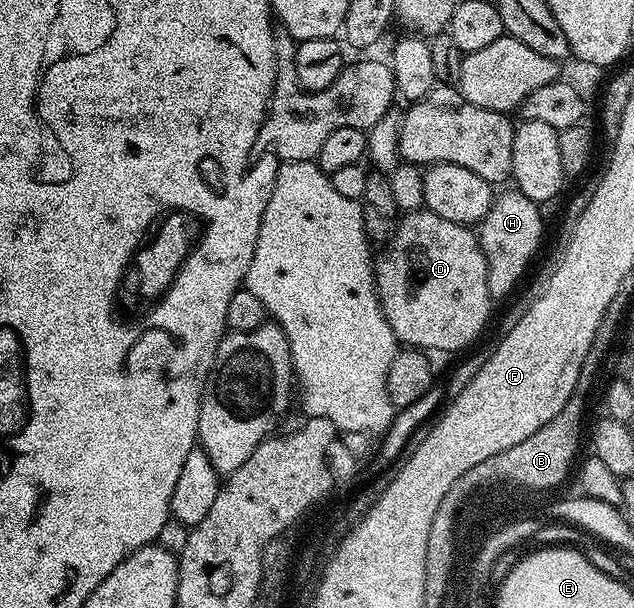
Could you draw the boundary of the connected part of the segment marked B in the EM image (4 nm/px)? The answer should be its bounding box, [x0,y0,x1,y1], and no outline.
[494,393,586,491]

